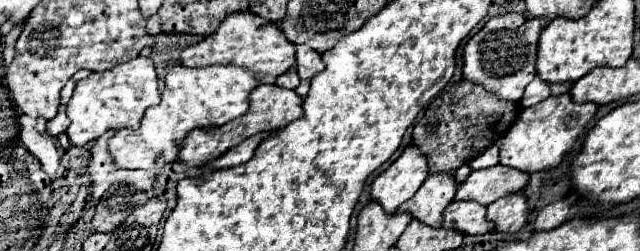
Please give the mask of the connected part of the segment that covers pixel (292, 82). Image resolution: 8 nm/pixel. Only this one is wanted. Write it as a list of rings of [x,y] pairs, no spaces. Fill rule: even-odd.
[[[289,70],[287,74],[281,74],[281,78],[277,78],[277,86],[281,86],[281,88],[289,88],[289,90],[295,90],[297,86],[299,86],[299,76],[297,76],[297,72],[295,70]]]

